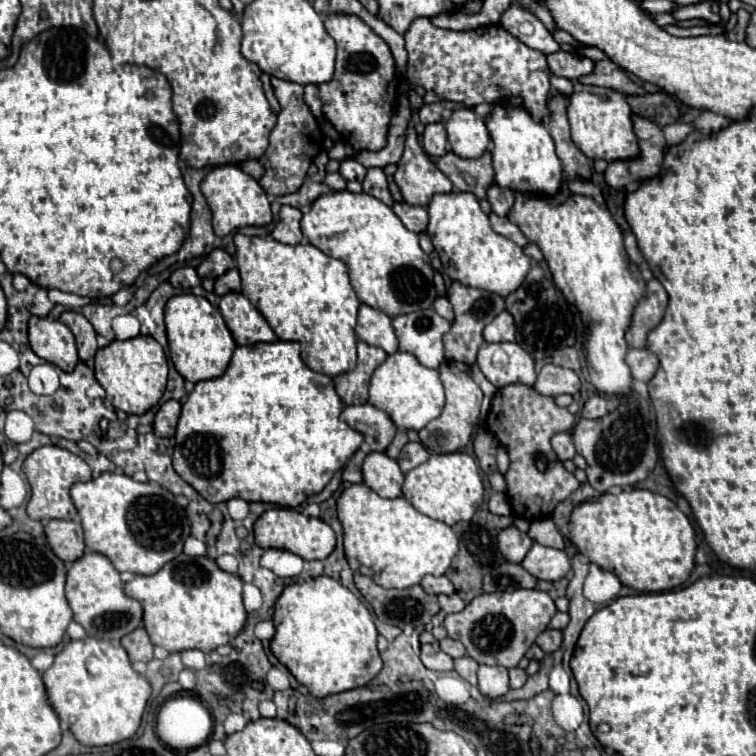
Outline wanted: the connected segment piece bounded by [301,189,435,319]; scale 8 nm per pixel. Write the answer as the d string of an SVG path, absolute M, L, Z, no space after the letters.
M333 191L329 195L321 195L313 201L311 211L301 219L301 231L309 239L311 245L321 249L325 255L341 259L349 267L351 285L361 303L387 313L391 319L403 313L413 313L427 309L435 303L435 287L433 287L433 267L429 255L425 255L419 247L419 235L407 231L407 227L399 221L399 217L379 199L367 193L351 193L351 191Z

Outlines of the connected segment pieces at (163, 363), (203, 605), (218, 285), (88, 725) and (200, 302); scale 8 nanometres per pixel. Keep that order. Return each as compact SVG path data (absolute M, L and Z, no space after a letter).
M145 335L127 341L113 341L95 355L95 377L107 391L107 399L115 409L127 415L143 415L159 403L167 385L167 359L163 347Z
M183 553L177 559L169 561L155 575L137 575L131 583L125 585L125 593L143 605L143 621L153 645L161 645L167 651L185 649L199 649L203 653L215 651L219 645L231 643L247 621L247 611L243 607L241 577L221 571L215 559L211 557L189 557Z
M227 271L215 281L215 293L225 295L231 291L239 291L239 273L237 271Z
M91 637L69 641L63 647L63 651L55 655L55 663L43 673L43 683L47 687L49 701L53 709L57 711L59 719L69 723L69 729L75 735L75 739L89 747L113 745L113 743L133 737L141 725L147 699L151 697L149 681L131 667L127 651L121 645L115 645L111 641L91 639Z
M195 295L171 297L165 307L165 325L171 361L185 381L199 383L225 373L237 345L221 313L205 297Z

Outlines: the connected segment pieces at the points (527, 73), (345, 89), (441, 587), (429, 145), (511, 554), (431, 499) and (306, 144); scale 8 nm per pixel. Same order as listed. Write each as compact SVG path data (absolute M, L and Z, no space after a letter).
M419 17L405 33L405 49L409 53L407 79L413 87L435 91L441 99L457 101L465 107L475 107L479 103L493 105L507 97L521 97L531 117L541 121L549 113L547 99L551 95L551 87L565 95L566 105L573 93L573 84L569 79L551 74L549 85L551 71L545 55L523 45L501 25L487 25L479 31L451 31L439 29L429 19Z
M327 15L325 29L337 43L337 63L333 79L319 85L323 115L355 151L379 151L387 143L395 99L399 97L393 55L387 43L355 15Z
M425 575L423 581L421 581L421 587L427 591L427 593L433 593L433 595L451 595L455 589L453 589L453 583L441 575L441 577L435 577L435 575Z
M441 121L439 123L429 123L425 127L425 133L423 133L423 149L429 155L445 155L449 151L445 125Z
M515 525L503 529L497 539L499 539L499 551L511 563L521 563L525 559L527 551L533 545L533 541L529 539L529 535L521 533Z
M461 451L447 455L431 455L423 465L411 469L405 475L403 497L417 511L431 519L443 521L447 525L467 521L483 503L483 481L479 475L479 467L471 455Z
M271 77L271 85L273 85L275 97L281 105L281 111L277 115L277 125L269 135L269 147L263 153L263 157L259 159L259 163L265 169L263 177L259 179L259 185L265 189L267 195L279 197L279 195L295 193L303 185L311 161L321 151L323 135L317 125L317 119L313 117L313 113L309 111L309 107L303 101L303 87L301 85L291 83L291 81L283 81L277 77Z

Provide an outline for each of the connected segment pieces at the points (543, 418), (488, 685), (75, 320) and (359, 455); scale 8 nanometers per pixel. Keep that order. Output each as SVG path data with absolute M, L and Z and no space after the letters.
M507 385L497 391L493 397L491 413L487 415L487 429L499 439L501 445L509 451L509 469L505 473L507 481L507 501L511 511L519 519L541 521L547 519L557 503L567 499L573 491L579 489L579 481L569 473L563 463L557 459L555 451L549 445L551 435L559 431L569 431L575 425L575 415L567 409L557 407L551 397L535 393L527 385Z
M481 665L479 667L479 691L489 699L499 699L509 691L509 675L505 667L491 667Z
M63 311L59 321L65 323L73 331L73 335L77 339L77 349L79 349L81 361L91 365L91 359L93 359L93 355L97 351L97 341L95 341L97 333L91 327L91 323L83 315L79 315L75 311Z
M357 451L345 465L343 469L343 481L345 483L361 483L363 481L363 471L361 471L361 465L363 465L363 459L365 459L365 453L363 451Z

